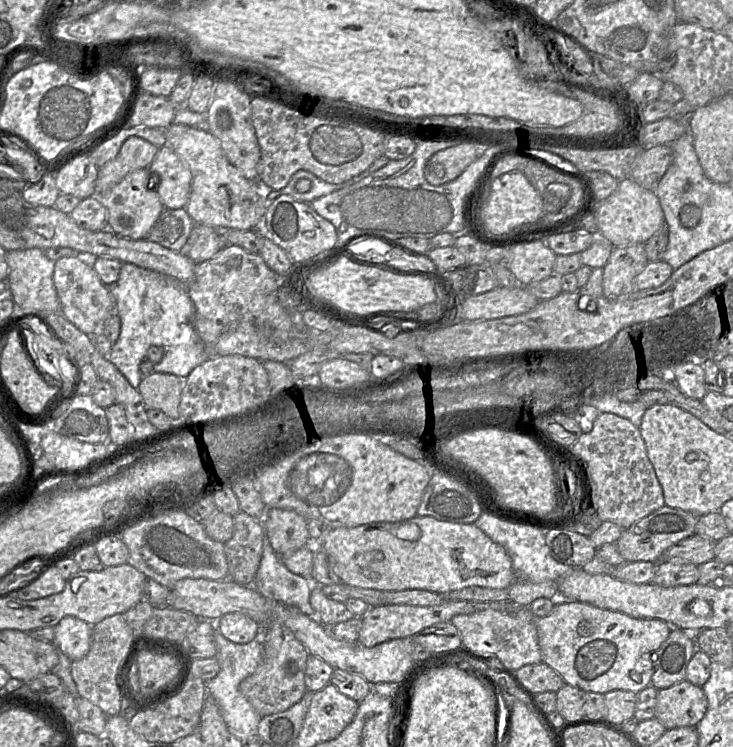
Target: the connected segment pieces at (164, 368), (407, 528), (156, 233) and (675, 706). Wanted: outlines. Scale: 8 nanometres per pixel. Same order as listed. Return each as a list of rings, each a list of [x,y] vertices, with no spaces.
[[[122,263],[116,282],[106,285],[114,302],[121,328],[117,342],[107,357],[136,389],[142,380],[139,370],[151,346],[163,347],[163,359],[154,365],[157,373],[187,378],[192,370],[210,358],[210,352],[197,334],[194,325],[194,305],[187,293],[187,284],[154,270],[133,263]]]
[[[417,515],[399,522],[333,528],[310,545],[325,551],[340,583],[348,586],[446,593],[471,586],[506,589],[516,580],[506,549],[474,523],[454,523]]]
[[[164,208],[146,239],[172,251],[183,253],[194,221],[185,208]]]
[[[684,679],[658,690],[654,718],[667,730],[696,727],[707,712],[708,699],[702,687]]]

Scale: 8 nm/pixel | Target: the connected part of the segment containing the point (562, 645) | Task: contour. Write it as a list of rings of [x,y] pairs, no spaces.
[[[555,600],[551,613],[536,617],[542,662],[557,671],[566,684],[584,692],[613,690],[639,693],[651,685],[653,658],[674,628],[660,619],[637,619],[588,603]]]

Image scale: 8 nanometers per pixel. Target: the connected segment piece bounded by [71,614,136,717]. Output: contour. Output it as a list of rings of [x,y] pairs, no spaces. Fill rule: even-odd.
[[[123,614],[106,617],[92,626],[89,652],[80,660],[72,661],[71,674],[77,686],[79,697],[85,698],[101,708],[108,716],[119,714],[122,697],[116,685],[116,673],[130,650],[136,636],[126,623]]]

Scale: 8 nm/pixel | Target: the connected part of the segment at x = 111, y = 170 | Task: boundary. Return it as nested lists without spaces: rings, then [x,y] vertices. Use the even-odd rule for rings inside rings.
[[[129,137],[121,146],[117,156],[98,168],[94,195],[104,194],[128,173],[148,168],[158,150],[157,146],[142,138]]]

